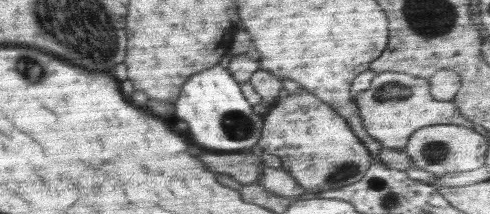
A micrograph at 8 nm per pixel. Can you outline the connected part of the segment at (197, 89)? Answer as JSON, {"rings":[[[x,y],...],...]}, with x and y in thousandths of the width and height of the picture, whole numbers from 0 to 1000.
{"rings":[[[449,299],[418,318],[386,355],[369,435],[355,472],[361,556],[386,584],[398,659],[406,650],[414,687],[447,710],[498,710],[527,673],[537,542],[520,533],[514,491],[494,439],[490,388],[476,369],[471,336]]]}

